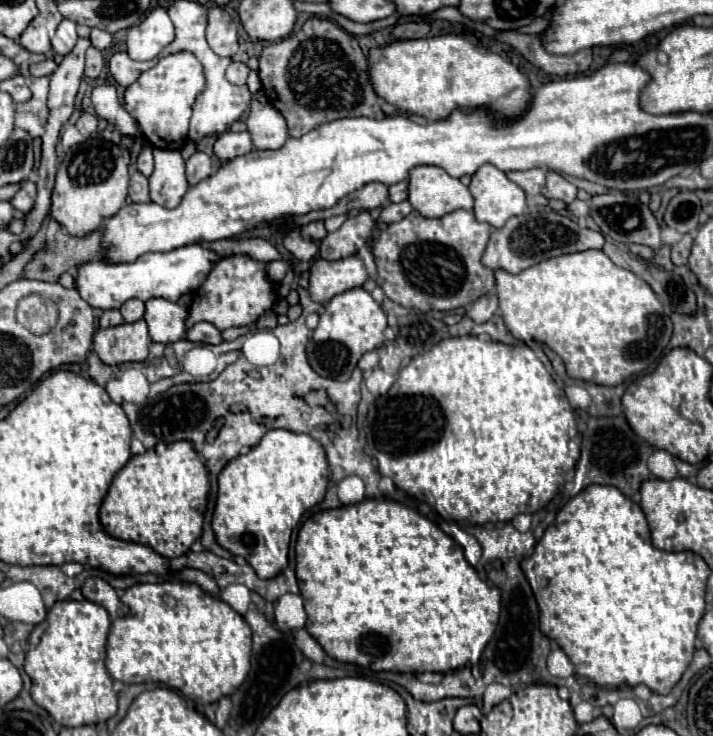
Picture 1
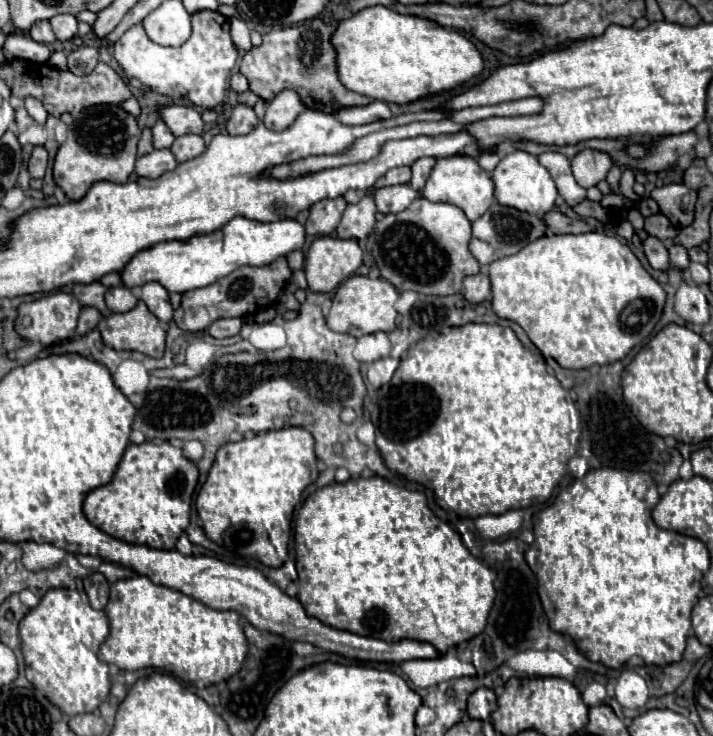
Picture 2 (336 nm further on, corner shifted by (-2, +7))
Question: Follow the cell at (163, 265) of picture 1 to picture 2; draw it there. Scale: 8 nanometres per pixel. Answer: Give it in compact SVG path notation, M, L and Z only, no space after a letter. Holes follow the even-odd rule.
M236 216L226 226L210 234L194 234L188 240L168 240L142 248L124 266L120 276L122 284L128 288L144 286L148 282L158 282L168 292L182 294L194 288L210 286L240 266L270 264L272 260L286 256L292 250L300 250L304 246L304 238L306 238L304 226L298 224L296 220L278 220L264 224Z

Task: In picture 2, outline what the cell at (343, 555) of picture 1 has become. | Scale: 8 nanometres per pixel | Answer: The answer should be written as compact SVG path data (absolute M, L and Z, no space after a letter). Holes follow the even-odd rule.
M372 476L372 478L352 478L344 484L330 484L314 494L308 496L308 500L299 508L293 528L294 550L296 553L296 570L298 573L298 600L302 602L304 610L308 616L318 618L320 622L328 622L328 626L338 628L338 630L348 630L358 636L368 636L368 638L380 638L388 642L398 642L402 638L410 640L420 640L420 642L430 642L438 652L446 652L452 644L466 642L474 636L478 636L488 620L490 608L494 604L494 578L496 574L486 568L476 556L470 554L470 550L464 546L460 534L452 530L446 522L442 522L430 510L426 496L422 492L410 492L406 488L398 488L396 484L390 484L386 478Z

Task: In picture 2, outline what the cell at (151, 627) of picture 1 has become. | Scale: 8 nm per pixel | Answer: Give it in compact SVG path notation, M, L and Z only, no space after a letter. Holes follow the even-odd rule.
M134 576L126 580L118 580L110 586L110 600L104 608L110 620L110 636L100 646L98 658L102 662L114 664L120 670L142 670L156 668L168 671L179 680L192 684L196 688L206 688L210 684L218 684L228 680L236 672L240 672L242 662L248 652L248 640L240 626L240 616L234 610L214 610L198 600L188 598L186 594L158 586L146 576Z

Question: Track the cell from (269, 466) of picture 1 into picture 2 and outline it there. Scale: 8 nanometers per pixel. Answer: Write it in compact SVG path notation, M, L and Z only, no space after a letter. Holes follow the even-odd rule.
M292 426L282 430L268 430L264 434L254 434L252 438L220 446L220 450L216 452L214 466L210 468L208 480L196 498L196 510L206 536L218 546L224 546L240 556L256 558L272 568L282 566L288 558L288 540L292 532L290 522L294 508L300 502L304 488L318 478L314 444L314 436L306 428Z

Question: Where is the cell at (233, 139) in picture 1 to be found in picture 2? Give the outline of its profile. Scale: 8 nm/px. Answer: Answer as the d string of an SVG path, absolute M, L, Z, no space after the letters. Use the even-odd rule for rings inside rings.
M238 104L232 110L232 116L228 120L228 134L230 136L240 136L240 134L248 134L254 126L258 124L258 118L254 114L254 110L250 106Z

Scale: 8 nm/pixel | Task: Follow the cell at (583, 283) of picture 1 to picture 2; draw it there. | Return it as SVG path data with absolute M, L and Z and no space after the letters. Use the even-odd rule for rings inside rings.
M604 232L544 236L518 254L492 262L490 282L494 294L492 310L504 320L520 324L542 354L552 356L562 368L572 370L622 360L636 344L642 344L650 336L666 302L664 288L642 268L632 250Z

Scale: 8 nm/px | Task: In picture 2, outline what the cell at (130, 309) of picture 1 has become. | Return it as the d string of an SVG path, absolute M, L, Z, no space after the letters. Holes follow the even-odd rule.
M126 286L108 288L106 292L106 306L112 312L130 312L136 304L138 304L138 298Z

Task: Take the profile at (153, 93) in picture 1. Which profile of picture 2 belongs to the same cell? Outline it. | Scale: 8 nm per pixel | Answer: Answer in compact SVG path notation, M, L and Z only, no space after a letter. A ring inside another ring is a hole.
M162 104L158 106L160 120L170 128L174 136L184 136L184 134L202 134L204 122L200 118L200 112L192 106L182 106L182 104Z

